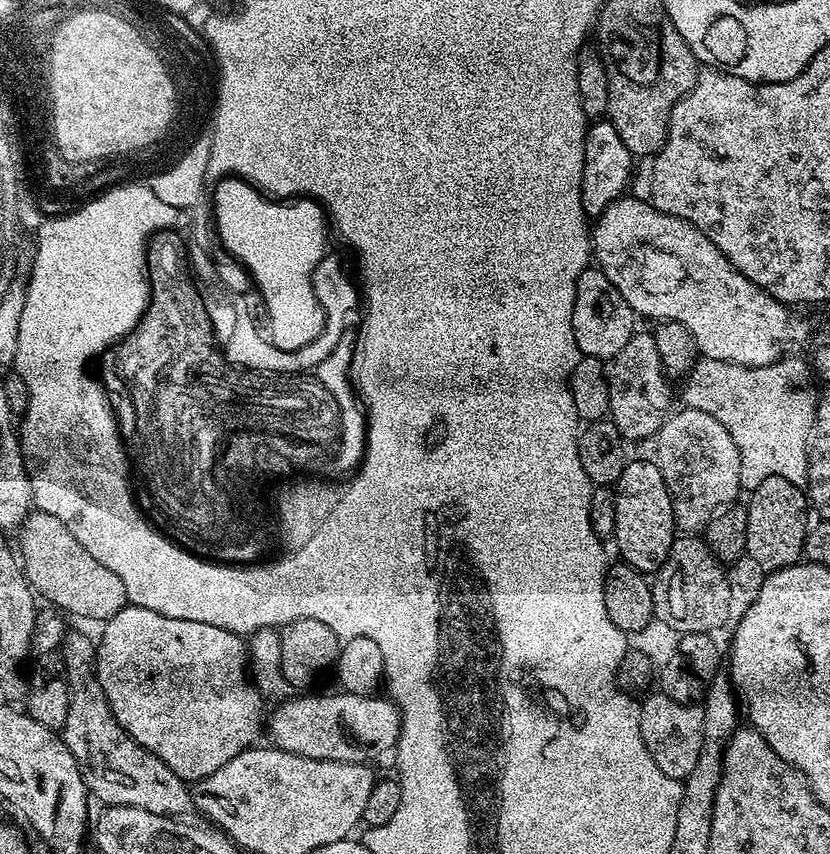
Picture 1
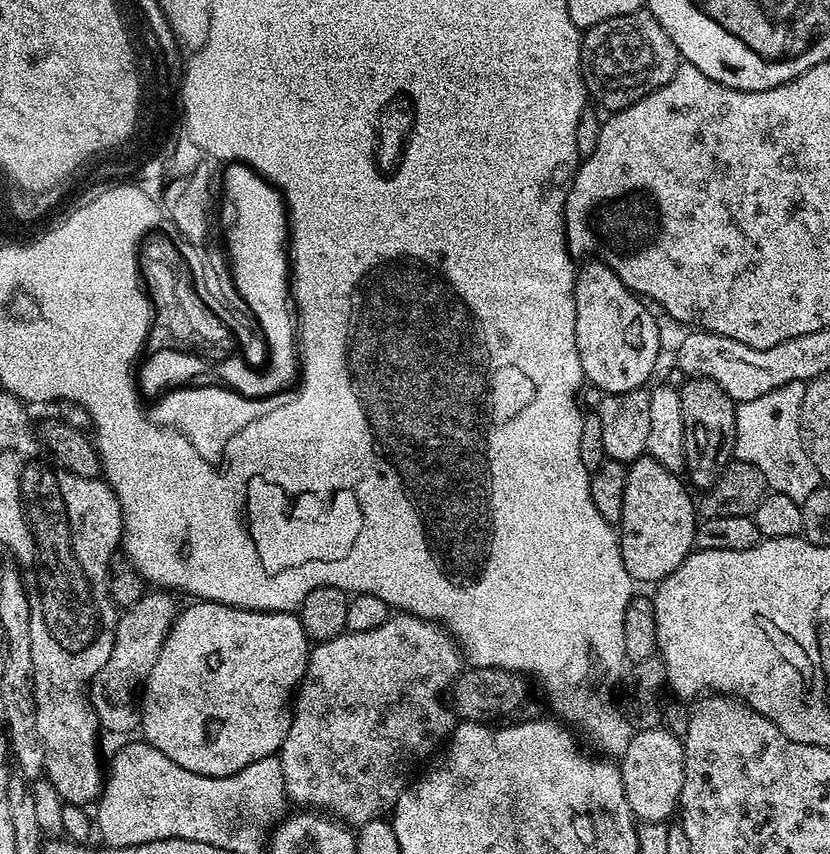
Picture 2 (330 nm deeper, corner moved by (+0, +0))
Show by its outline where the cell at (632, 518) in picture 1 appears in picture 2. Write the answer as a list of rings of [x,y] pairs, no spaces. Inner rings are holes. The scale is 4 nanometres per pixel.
[[[641,456],[627,465],[627,469],[626,494],[622,498],[622,518],[618,525],[622,562],[633,581],[659,582],[678,570],[694,551],[698,508],[688,497],[685,481],[651,456]]]

